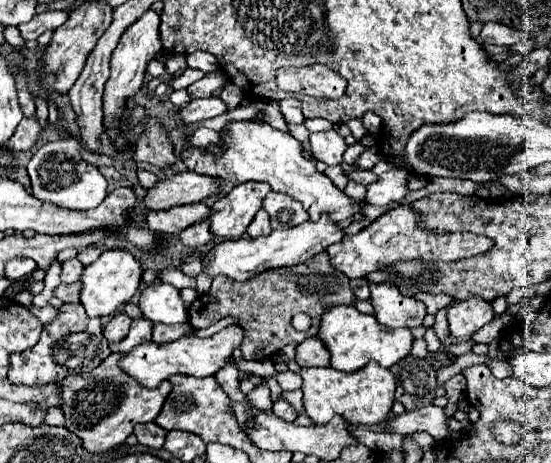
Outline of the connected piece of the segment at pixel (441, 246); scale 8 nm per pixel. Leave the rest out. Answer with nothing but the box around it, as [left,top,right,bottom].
[326,204,492,278]

